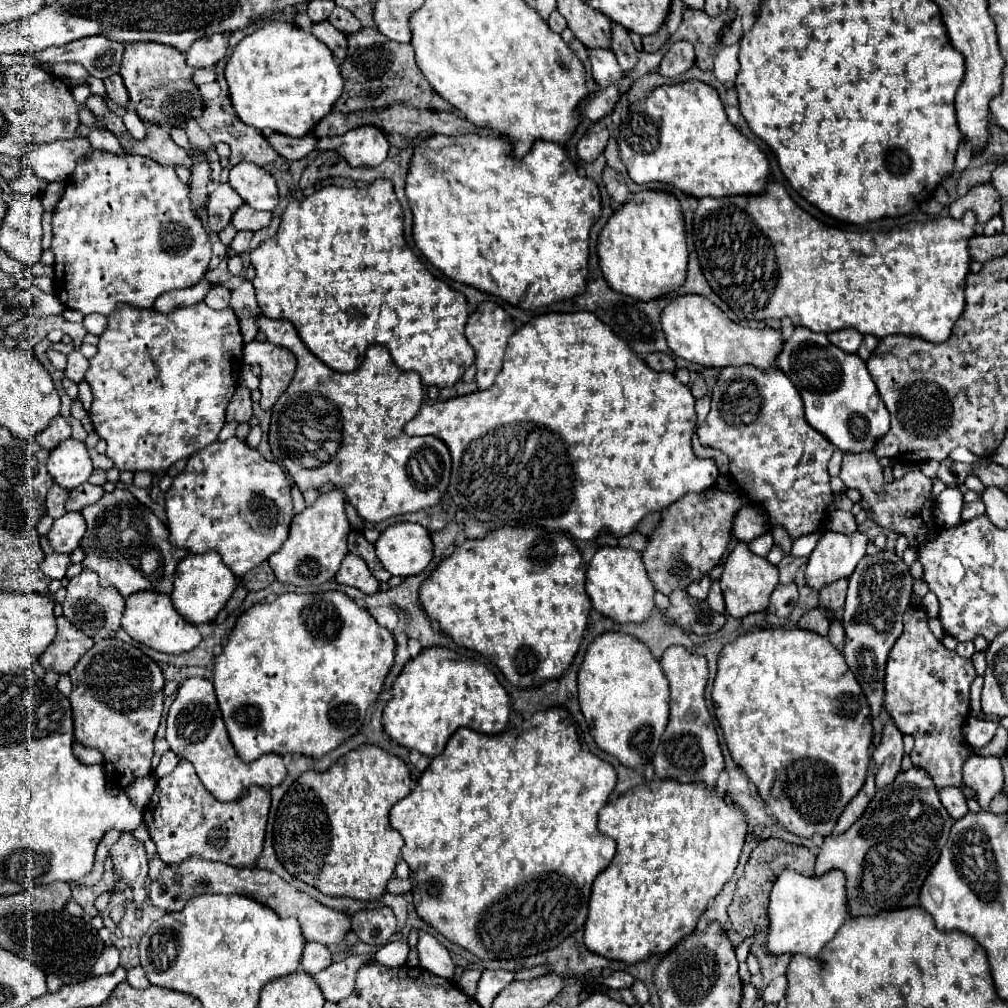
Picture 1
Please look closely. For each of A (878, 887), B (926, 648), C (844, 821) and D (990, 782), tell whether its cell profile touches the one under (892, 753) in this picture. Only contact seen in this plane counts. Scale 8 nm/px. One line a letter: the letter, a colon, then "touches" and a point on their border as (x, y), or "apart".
A: touches (891, 782)
B: touches (896, 726)
C: touches (874, 776)
D: apart

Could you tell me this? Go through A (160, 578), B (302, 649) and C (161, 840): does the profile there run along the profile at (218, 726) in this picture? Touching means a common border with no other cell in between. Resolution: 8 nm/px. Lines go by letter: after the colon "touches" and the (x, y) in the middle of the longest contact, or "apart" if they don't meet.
A: apart
B: touches (230, 737)
C: touches (210, 792)

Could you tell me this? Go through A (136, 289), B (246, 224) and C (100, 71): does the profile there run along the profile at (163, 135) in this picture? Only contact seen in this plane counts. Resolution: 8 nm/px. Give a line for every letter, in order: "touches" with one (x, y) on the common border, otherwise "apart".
A: touches (152, 159)
B: apart
C: apart

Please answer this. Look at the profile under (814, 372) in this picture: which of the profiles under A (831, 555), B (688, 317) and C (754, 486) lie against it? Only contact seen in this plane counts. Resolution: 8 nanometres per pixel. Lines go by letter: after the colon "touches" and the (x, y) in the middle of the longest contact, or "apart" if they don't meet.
A: apart
B: touches (780, 353)
C: touches (803, 407)

